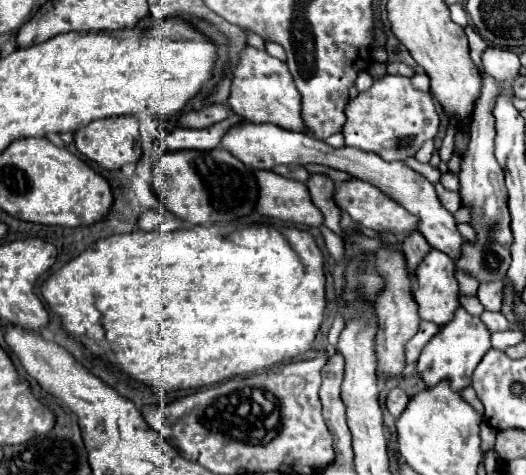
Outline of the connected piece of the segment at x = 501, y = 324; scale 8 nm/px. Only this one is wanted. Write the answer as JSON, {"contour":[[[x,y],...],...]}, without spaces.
{"contour":[[[484,312],[484,314],[480,316],[480,320],[488,326],[490,332],[498,332],[498,330],[508,330],[508,328],[510,328],[508,320],[506,320],[500,312]]]}

